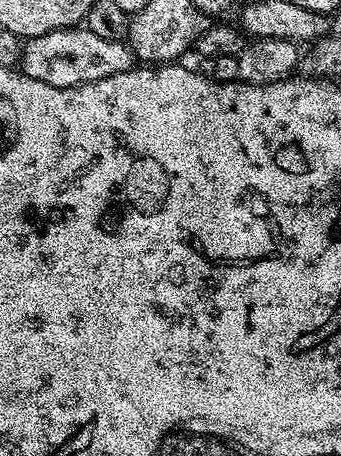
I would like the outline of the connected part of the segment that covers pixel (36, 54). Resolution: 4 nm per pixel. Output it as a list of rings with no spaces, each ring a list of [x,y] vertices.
[[[81,25],[60,28],[44,32],[44,36],[25,39],[20,63],[23,74],[32,76],[32,80],[40,80],[40,84],[56,88],[72,88],[104,80],[104,76],[116,76],[120,72],[135,69],[135,66],[134,51],[126,42],[104,40]]]

